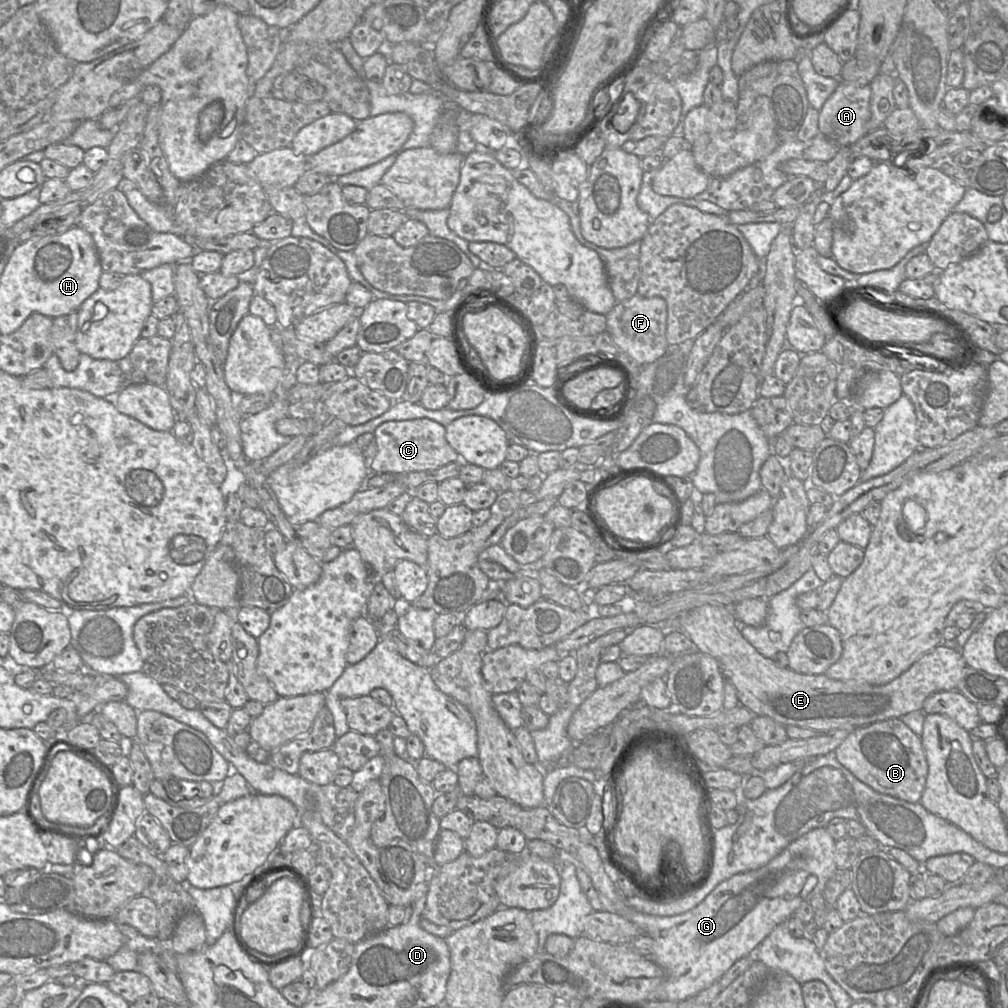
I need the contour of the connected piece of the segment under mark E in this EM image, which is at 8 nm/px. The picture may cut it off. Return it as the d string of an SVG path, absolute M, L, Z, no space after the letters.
M705 604L696 607L680 617L679 629L695 645L695 649L713 657L720 665L725 678L728 678L737 690L740 705L755 715L768 716L784 726L799 726L817 731L829 731L838 728L857 728L889 718L922 710L924 700L933 693L955 690L962 677L966 662L963 655L945 646L936 646L918 658L906 671L883 685L872 685L857 680L837 680L826 674L801 674L789 667L780 668L761 655L742 635L739 622L730 607Z

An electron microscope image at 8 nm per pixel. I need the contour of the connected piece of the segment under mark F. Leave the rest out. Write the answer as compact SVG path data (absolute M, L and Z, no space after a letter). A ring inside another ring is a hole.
M636 294L627 300L616 302L605 317L606 332L613 342L640 365L656 362L668 351L667 303L663 298L646 298Z

